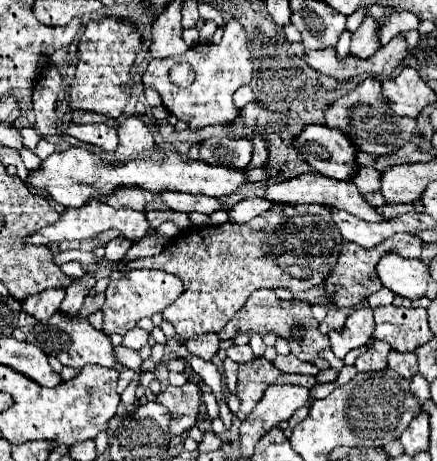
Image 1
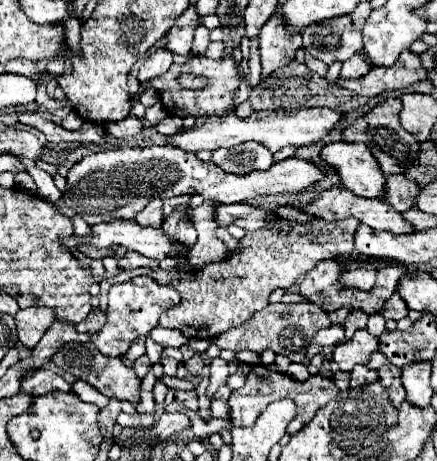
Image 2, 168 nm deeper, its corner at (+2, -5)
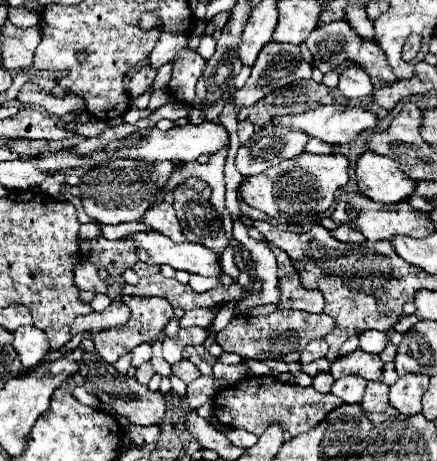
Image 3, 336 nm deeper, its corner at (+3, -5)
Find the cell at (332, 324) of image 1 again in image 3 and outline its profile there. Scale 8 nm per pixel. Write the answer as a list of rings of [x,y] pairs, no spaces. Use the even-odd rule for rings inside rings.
[[[325,338],[313,340],[311,344],[307,344],[307,348],[301,352],[301,362],[313,362],[317,358],[325,358],[329,350],[329,344],[325,342]]]

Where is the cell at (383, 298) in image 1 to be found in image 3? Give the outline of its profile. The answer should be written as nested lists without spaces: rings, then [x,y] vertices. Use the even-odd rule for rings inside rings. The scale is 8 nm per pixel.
[[[367,330],[359,338],[361,338],[361,348],[367,352],[373,352],[373,354],[383,352],[385,342],[387,342],[385,332],[375,332],[375,330]]]

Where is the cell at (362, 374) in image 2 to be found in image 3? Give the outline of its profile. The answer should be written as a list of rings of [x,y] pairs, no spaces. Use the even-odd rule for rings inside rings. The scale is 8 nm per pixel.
[[[345,376],[335,380],[331,392],[343,398],[345,402],[359,402],[363,398],[365,388],[367,388],[367,380],[363,380],[361,376]]]

